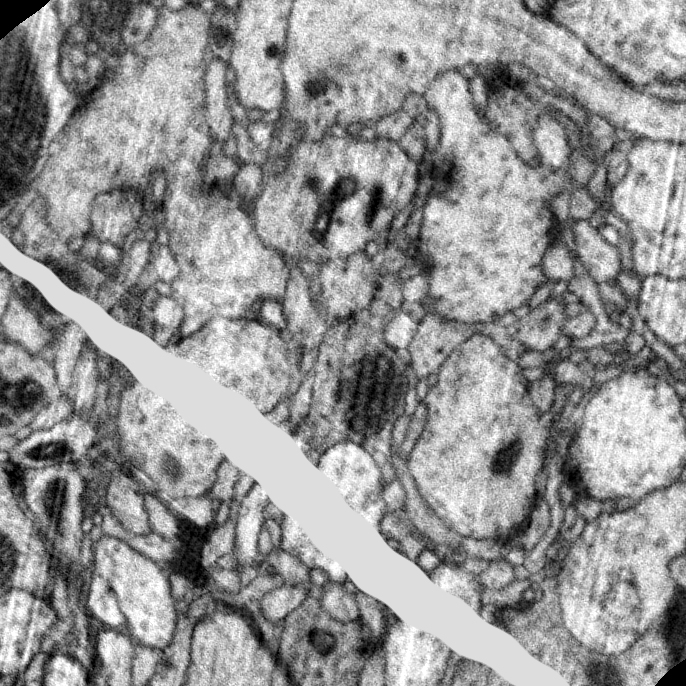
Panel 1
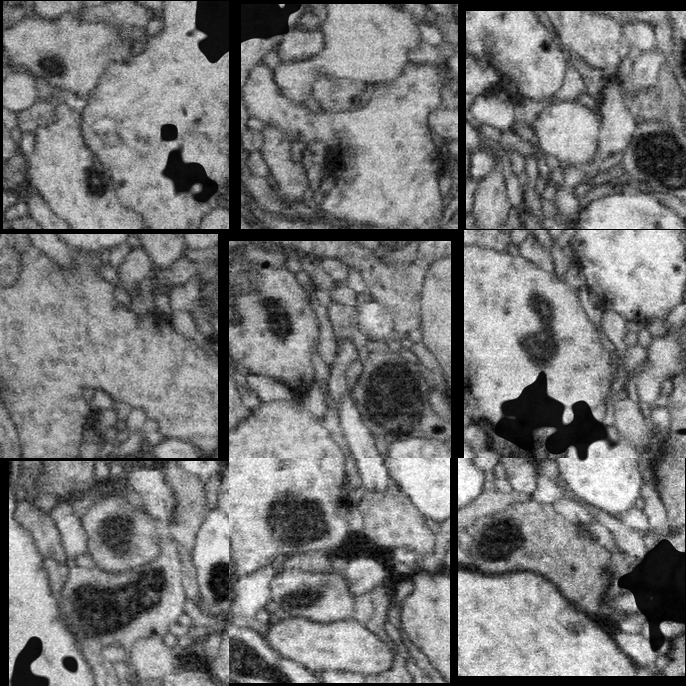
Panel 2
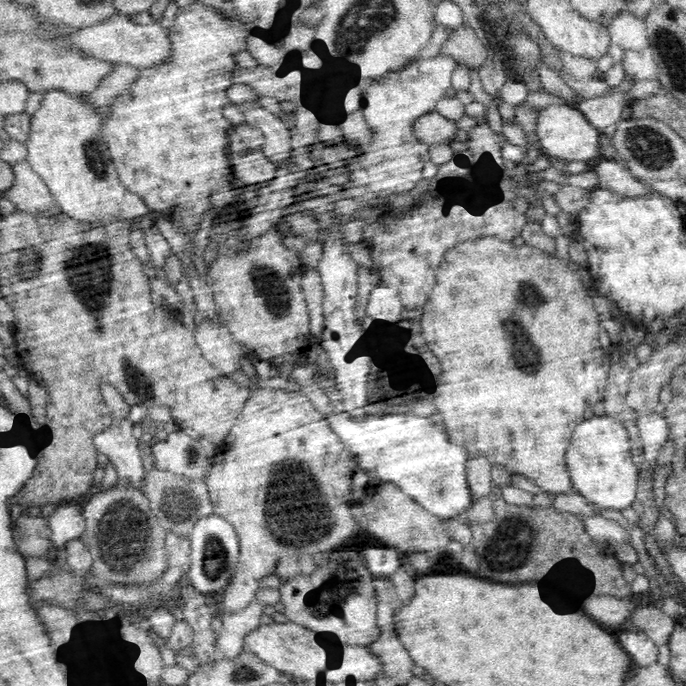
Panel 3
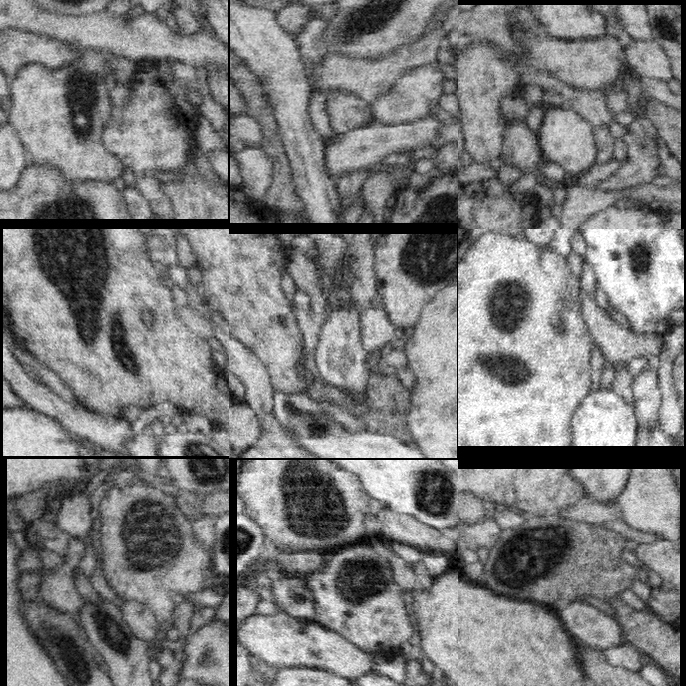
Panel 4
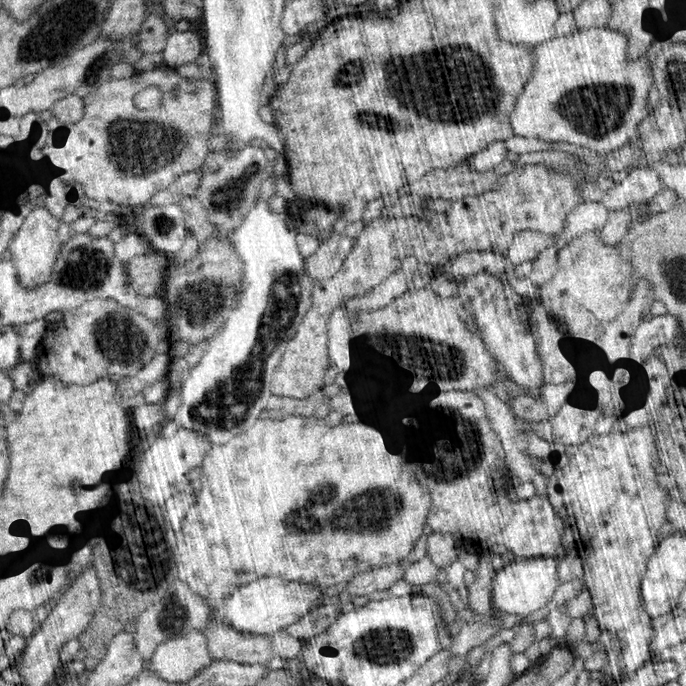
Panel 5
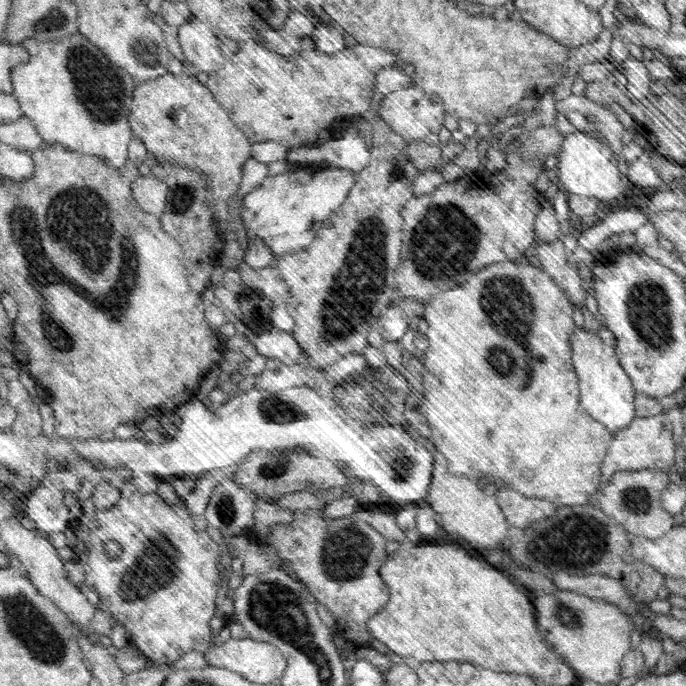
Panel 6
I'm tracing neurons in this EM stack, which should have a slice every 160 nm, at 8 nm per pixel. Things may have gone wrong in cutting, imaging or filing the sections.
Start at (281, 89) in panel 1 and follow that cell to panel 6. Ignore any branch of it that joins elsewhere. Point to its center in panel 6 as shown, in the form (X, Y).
(78, 97)

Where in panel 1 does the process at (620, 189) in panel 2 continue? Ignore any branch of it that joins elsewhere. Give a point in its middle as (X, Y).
(633, 439)

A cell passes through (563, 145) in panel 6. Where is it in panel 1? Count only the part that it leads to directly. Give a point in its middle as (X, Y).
(672, 310)

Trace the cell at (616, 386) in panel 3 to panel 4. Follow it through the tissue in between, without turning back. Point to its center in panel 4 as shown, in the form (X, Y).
(620, 346)

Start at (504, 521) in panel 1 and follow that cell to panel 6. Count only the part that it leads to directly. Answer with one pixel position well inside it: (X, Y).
(501, 392)

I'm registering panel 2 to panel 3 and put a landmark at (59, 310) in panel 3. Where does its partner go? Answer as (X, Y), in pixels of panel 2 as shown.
(37, 312)

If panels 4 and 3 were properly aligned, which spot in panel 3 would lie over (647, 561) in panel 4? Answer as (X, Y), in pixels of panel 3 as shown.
(655, 549)

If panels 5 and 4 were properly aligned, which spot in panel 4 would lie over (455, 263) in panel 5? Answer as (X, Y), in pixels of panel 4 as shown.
(253, 241)

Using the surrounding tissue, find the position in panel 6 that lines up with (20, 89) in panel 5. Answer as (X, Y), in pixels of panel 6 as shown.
(100, 675)

